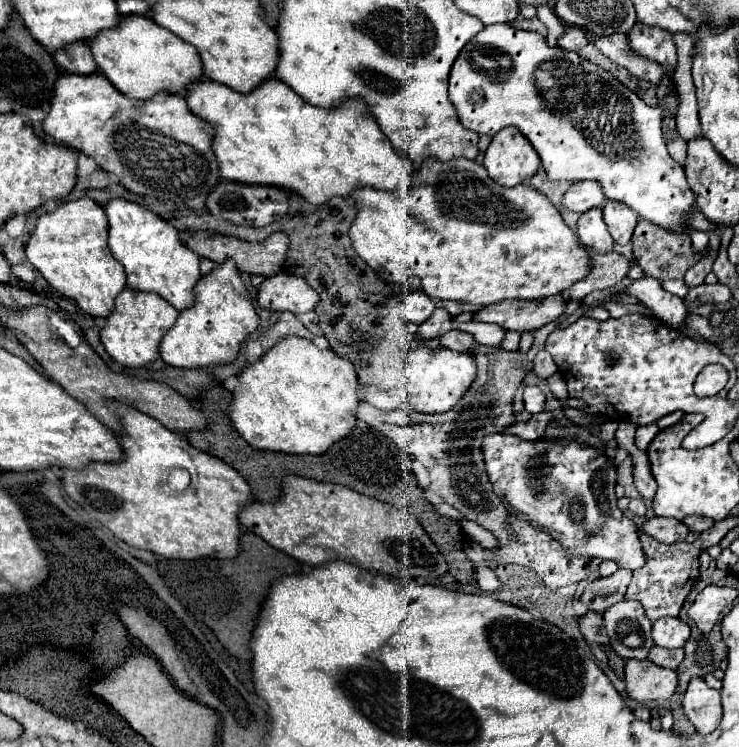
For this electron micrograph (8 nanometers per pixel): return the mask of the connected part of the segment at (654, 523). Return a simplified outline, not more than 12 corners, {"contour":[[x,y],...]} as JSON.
{"contour":[[653,516],[643,532],[659,542],[685,540],[691,530],[673,518]]}

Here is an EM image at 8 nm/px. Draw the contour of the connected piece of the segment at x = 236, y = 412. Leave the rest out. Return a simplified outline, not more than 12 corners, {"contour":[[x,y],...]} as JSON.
{"contour":[[289,336],[239,374],[255,448],[325,454],[357,418],[349,360]]}

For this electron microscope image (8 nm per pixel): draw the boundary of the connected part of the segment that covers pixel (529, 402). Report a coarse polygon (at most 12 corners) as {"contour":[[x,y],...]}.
{"contour":[[525,386],[527,412],[539,414],[545,394],[537,386]]}

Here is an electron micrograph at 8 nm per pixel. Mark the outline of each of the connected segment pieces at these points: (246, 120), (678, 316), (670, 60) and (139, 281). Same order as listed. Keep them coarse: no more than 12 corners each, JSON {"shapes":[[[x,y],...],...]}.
{"shapes":[[[277,78],[187,90],[229,182],[311,204],[411,190],[413,164],[357,100]],[[655,278],[635,280],[627,290],[670,326],[685,328],[683,300]],[[637,22],[627,34],[635,54],[677,62],[673,36]],[[105,206],[127,288],[195,302],[199,256],[147,208]]]}

